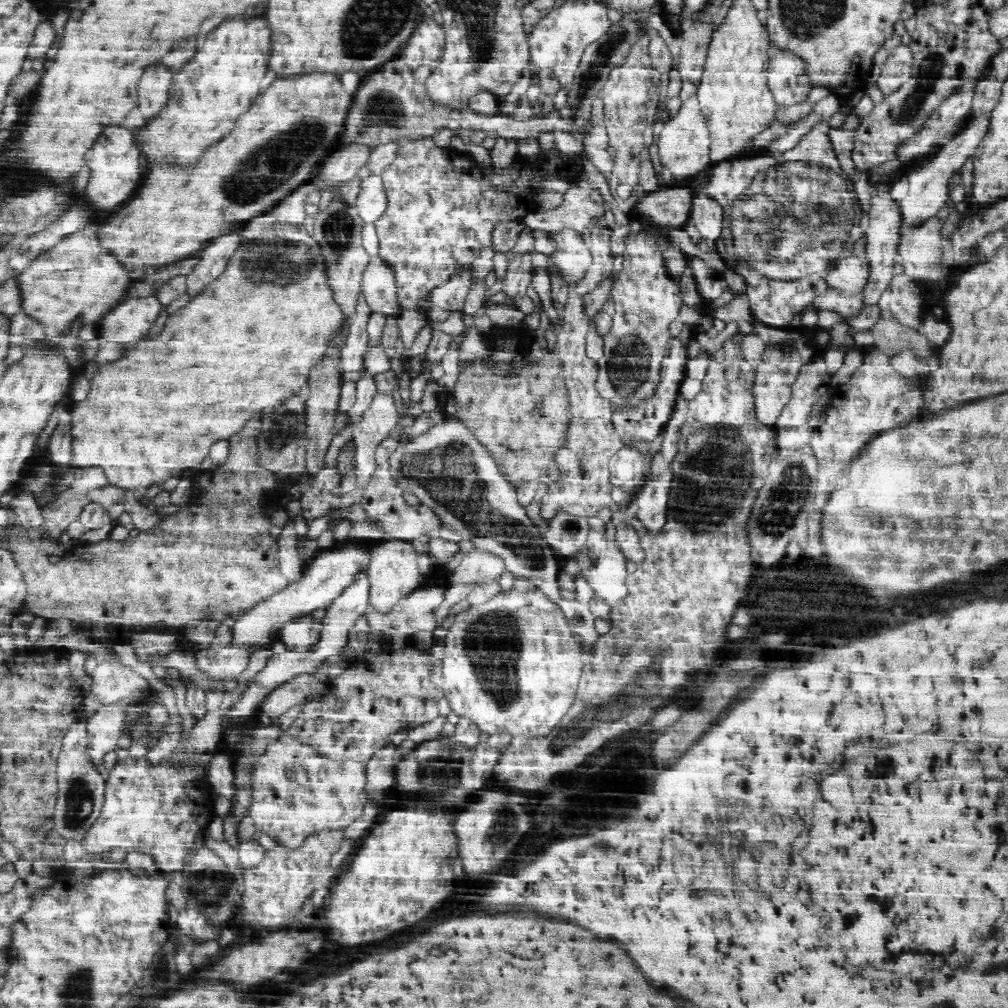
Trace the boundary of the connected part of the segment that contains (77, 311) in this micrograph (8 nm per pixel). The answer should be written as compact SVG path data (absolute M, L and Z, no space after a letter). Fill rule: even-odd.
M89 226L76 234L70 234L48 254L40 255L20 274L22 279L23 308L42 321L58 328L61 334L79 330L84 320L100 320L118 306L130 286L134 270L128 270L124 262L106 246L100 238L102 226Z

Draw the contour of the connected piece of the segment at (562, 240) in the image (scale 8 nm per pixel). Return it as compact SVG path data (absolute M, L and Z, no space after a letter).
M562 230L555 236L558 250L552 254L552 262L560 266L568 283L582 281L587 270L594 266L589 247L574 230Z

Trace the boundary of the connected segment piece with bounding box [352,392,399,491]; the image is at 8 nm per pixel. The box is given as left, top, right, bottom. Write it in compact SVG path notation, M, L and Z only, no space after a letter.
M392 392L390 393L376 393L374 398L370 401L370 406L362 418L362 422L358 424L358 428L353 430L352 436L355 441L356 455L355 462L358 464L358 473L356 488L361 491L365 484L370 480L370 477L374 472L374 452L376 452L376 446L386 440L390 436L390 430L396 426L399 414L394 407L394 398L392 397Z

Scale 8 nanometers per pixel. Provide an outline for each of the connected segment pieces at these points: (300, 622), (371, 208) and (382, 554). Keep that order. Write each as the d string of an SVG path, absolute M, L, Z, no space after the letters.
M306 616L286 624L277 639L282 641L287 652L306 653L320 640L322 632L323 625L320 621Z
M371 174L362 181L356 206L360 215L364 217L364 222L376 223L388 208L388 195L383 174Z
M376 541L368 551L368 575L370 575L372 608L389 612L402 598L423 587L423 576L418 566L418 555L409 541Z

